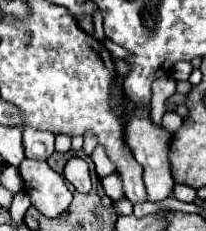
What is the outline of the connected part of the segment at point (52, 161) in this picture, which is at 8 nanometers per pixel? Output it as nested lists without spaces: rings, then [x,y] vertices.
[[[70,149],[68,153],[58,153],[58,151],[54,151],[54,153],[48,157],[48,165],[50,165],[56,173],[62,173],[66,161],[68,161],[72,155],[76,155],[72,149]]]

